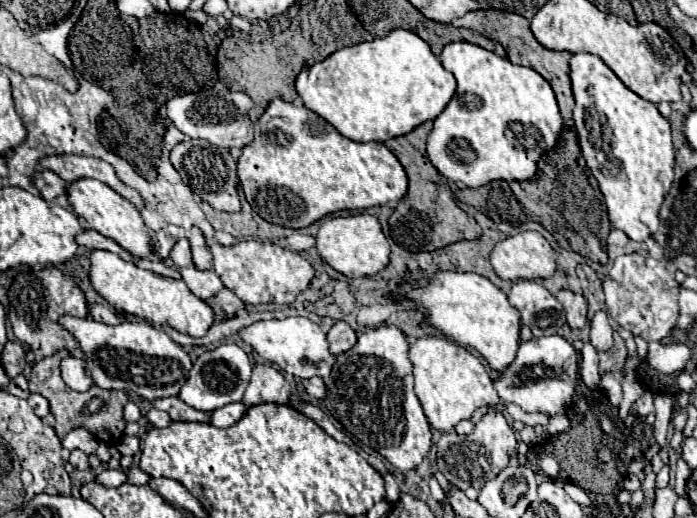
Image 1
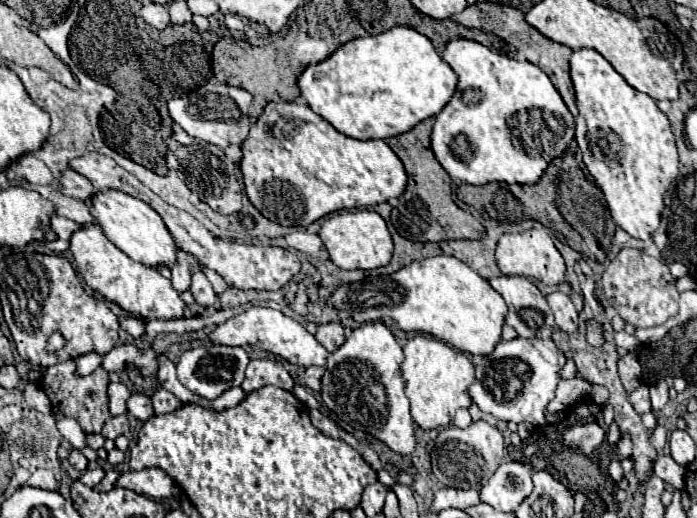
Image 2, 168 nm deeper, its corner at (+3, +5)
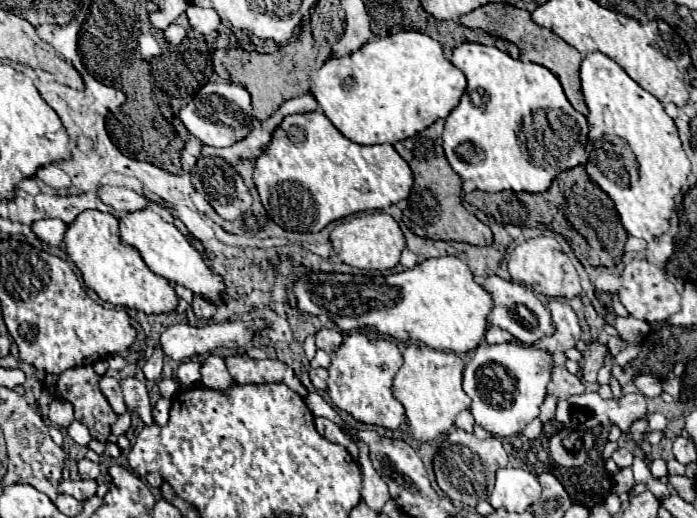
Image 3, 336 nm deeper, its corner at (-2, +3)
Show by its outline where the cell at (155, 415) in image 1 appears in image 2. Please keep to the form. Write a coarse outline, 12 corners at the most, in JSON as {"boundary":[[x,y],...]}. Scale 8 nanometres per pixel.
{"boundary":[[132,395],[128,413],[140,421],[154,415],[150,397]]}

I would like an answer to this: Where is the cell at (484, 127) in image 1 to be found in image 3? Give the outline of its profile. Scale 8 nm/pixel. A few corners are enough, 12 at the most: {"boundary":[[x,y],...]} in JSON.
{"boundary":[[455,47],[449,165],[543,193],[587,163],[587,119],[537,63]]}

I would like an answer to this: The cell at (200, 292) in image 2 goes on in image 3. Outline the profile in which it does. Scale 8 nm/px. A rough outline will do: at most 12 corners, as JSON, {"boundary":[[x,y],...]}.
{"boundary":[[195,297],[191,303],[195,317],[211,319],[217,307]]}

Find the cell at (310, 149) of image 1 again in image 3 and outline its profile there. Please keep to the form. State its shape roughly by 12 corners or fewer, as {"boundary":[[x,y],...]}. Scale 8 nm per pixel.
{"boundary":[[321,111],[275,129],[253,179],[285,231],[407,199],[393,145]]}

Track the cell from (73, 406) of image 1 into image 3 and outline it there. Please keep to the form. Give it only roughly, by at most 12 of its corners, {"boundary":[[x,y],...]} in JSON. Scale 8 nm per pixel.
{"boundary":[[93,367],[59,375],[55,395],[105,443],[117,415]]}

